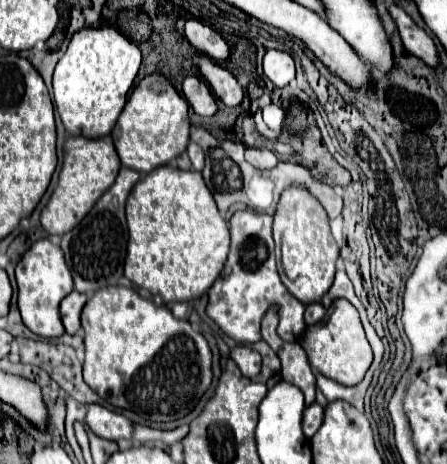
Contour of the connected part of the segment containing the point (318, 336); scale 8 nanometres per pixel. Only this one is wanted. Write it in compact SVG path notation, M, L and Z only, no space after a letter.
M336 298L332 312L328 312L328 316L322 322L308 326L304 330L300 346L306 350L310 366L314 370L344 386L356 386L364 378L372 362L372 350L366 340L364 328L360 324L358 310L346 298Z

